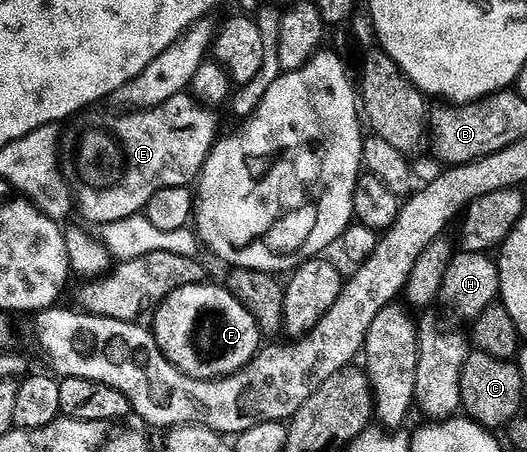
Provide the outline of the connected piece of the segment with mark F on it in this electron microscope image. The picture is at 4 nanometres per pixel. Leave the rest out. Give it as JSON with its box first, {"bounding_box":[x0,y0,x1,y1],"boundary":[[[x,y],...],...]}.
{"bounding_box":[152,282,264,379],"boundary":[[[213,282],[192,284],[178,288],[159,303],[153,312],[152,330],[154,341],[172,366],[197,379],[224,379],[234,375],[254,360],[264,343],[262,330],[258,327],[256,317],[225,286],[213,287]]]}

